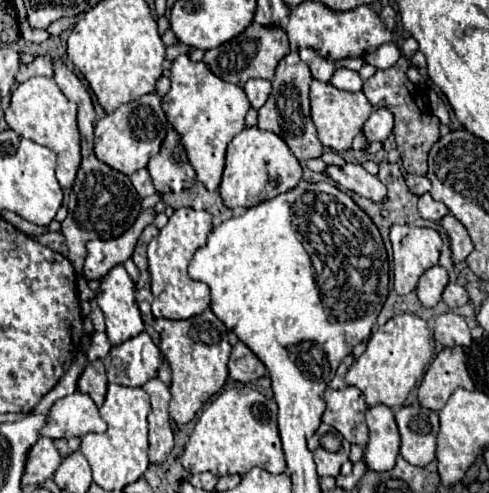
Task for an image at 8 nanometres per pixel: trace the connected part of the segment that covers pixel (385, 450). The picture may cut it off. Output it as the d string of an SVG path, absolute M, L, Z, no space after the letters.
M388 406L368 408L366 424L370 430L370 440L364 450L364 464L368 470L388 472L390 468L394 468L394 460L400 448L394 414Z

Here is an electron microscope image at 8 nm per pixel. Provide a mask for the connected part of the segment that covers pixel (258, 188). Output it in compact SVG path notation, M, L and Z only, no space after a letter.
M252 126L244 128L228 144L224 178L218 192L228 208L250 208L292 190L300 180L302 166L290 148L286 148L286 142L280 136L274 136L274 132L264 132L258 126Z

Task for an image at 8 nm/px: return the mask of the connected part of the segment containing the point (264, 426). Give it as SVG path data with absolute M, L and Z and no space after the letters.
M248 386L220 392L202 410L184 448L182 466L190 474L212 472L216 476L244 476L252 468L266 468L270 474L282 474L286 470L286 460L276 426L276 404Z

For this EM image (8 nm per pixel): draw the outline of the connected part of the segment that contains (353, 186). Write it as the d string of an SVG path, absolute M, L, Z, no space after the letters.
M346 164L344 168L328 166L326 174L346 190L352 190L372 202L386 200L386 186L376 176L368 174L360 164Z

